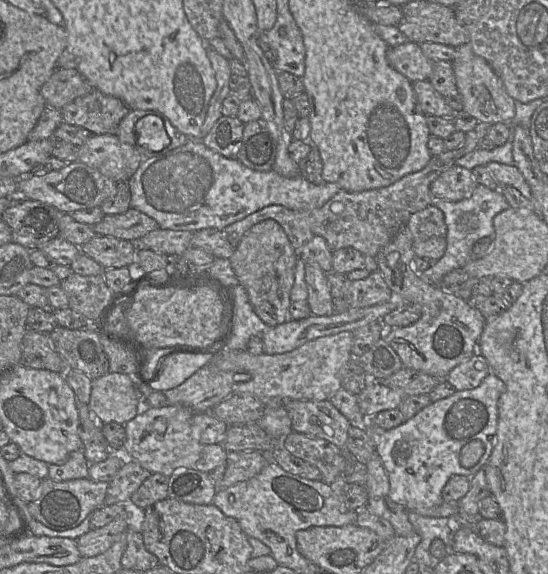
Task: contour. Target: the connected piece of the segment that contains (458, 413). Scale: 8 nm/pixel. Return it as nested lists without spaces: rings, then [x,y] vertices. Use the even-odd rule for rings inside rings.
[[[489,372],[477,387],[456,391],[449,397],[431,402],[412,418],[390,430],[373,426],[371,419],[362,414],[357,396],[343,388],[337,390],[330,401],[352,426],[366,431],[371,437],[375,452],[387,473],[389,497],[393,502],[422,516],[457,518],[458,502],[445,502],[441,495],[442,489],[453,475],[464,475],[471,479],[488,461],[495,445],[497,403],[504,391],[505,384]],[[472,440],[483,443],[484,454],[473,467],[465,468],[460,464],[460,451]]]

